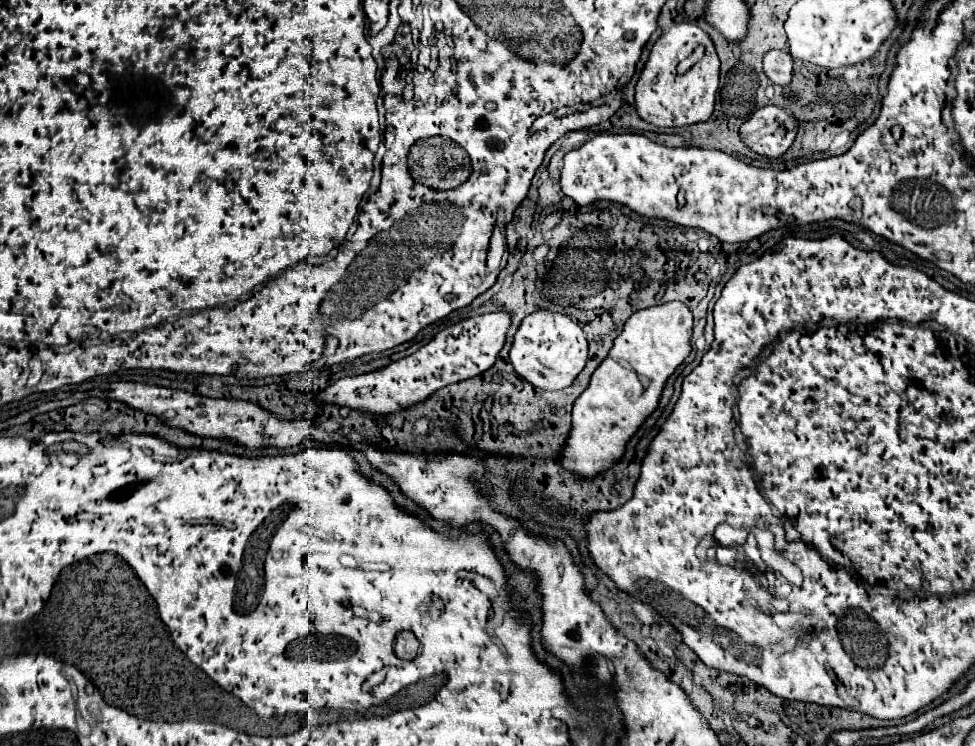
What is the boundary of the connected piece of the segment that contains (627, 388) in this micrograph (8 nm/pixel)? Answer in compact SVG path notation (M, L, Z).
M669 301L635 311L623 325L621 335L615 337L609 355L591 375L587 389L573 403L573 429L561 463L575 473L593 477L611 469L625 453L627 441L641 427L641 423L657 409L667 377L691 353L693 313L681 301Z

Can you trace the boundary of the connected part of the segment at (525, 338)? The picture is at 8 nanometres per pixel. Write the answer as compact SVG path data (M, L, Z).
M535 311L527 315L517 329L509 357L517 375L527 379L533 387L557 391L569 387L585 367L587 339L583 329L567 315L555 311Z

